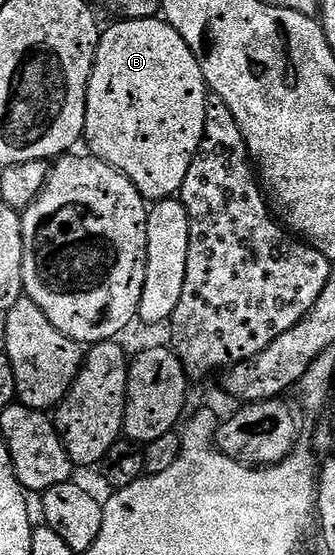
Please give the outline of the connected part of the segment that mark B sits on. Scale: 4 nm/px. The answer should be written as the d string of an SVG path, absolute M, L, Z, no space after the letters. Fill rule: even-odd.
M151 18L148 20L123 20L119 19L110 29L101 33L98 41L98 53L94 59L94 69L88 82L88 94L86 95L86 131L84 133L84 144L87 144L89 155L103 160L109 168L114 168L120 174L124 174L136 186L142 199L147 202L157 202L177 197L182 191L182 183L188 174L188 170L194 161L194 155L198 153L199 146L204 138L204 118L206 117L206 97L208 89L206 79L200 70L200 62L192 54L192 50L180 38L177 30L166 23L162 18Z

